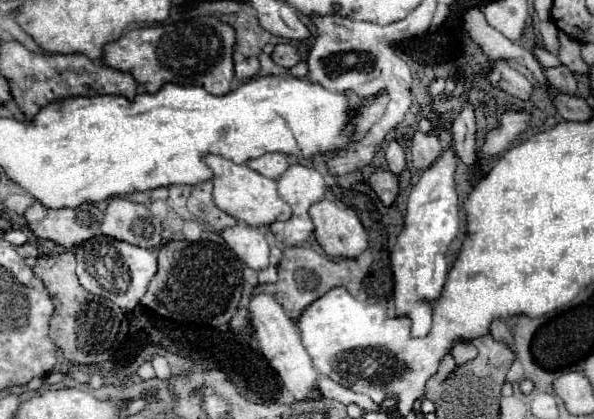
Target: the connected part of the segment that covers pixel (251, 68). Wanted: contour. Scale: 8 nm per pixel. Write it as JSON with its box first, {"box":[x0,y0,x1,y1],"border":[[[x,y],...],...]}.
{"box":[235,57,261,81],"border":[[[247,57],[241,63],[235,63],[235,77],[239,81],[247,81],[247,79],[255,77],[259,73],[259,69],[261,69],[261,65],[259,65],[257,57]]]}

